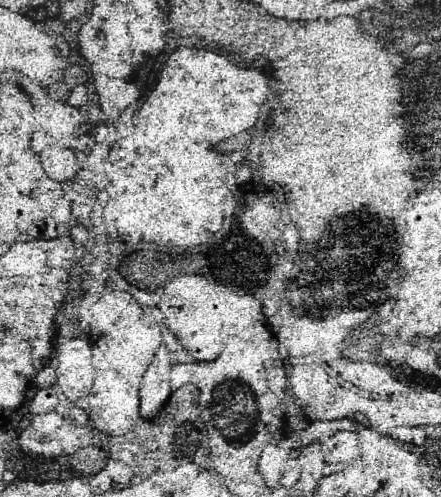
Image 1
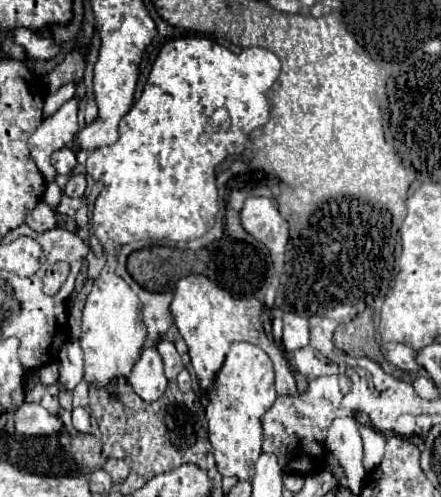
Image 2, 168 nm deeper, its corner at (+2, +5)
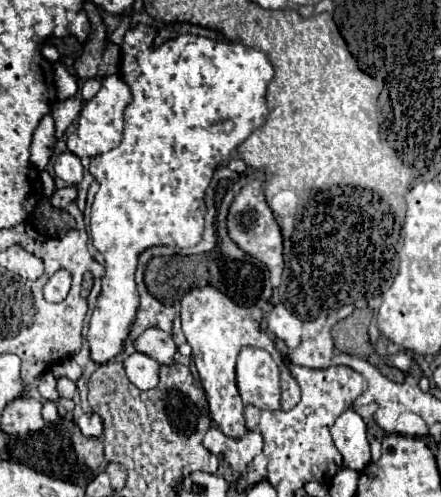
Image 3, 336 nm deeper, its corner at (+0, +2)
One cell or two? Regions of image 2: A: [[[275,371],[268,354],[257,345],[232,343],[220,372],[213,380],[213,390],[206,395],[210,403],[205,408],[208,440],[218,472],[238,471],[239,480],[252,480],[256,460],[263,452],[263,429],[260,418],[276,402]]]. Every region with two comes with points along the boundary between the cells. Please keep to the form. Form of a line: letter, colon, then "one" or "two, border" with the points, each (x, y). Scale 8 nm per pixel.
A: one

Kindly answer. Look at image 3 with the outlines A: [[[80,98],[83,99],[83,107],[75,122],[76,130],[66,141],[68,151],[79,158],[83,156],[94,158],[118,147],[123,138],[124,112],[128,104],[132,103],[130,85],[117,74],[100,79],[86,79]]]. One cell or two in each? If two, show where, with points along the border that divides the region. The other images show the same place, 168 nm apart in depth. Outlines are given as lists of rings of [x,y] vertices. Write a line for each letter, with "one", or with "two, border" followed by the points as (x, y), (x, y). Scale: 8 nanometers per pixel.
A: two, border (100, 79), (98, 91), (88, 101), (83, 103)

